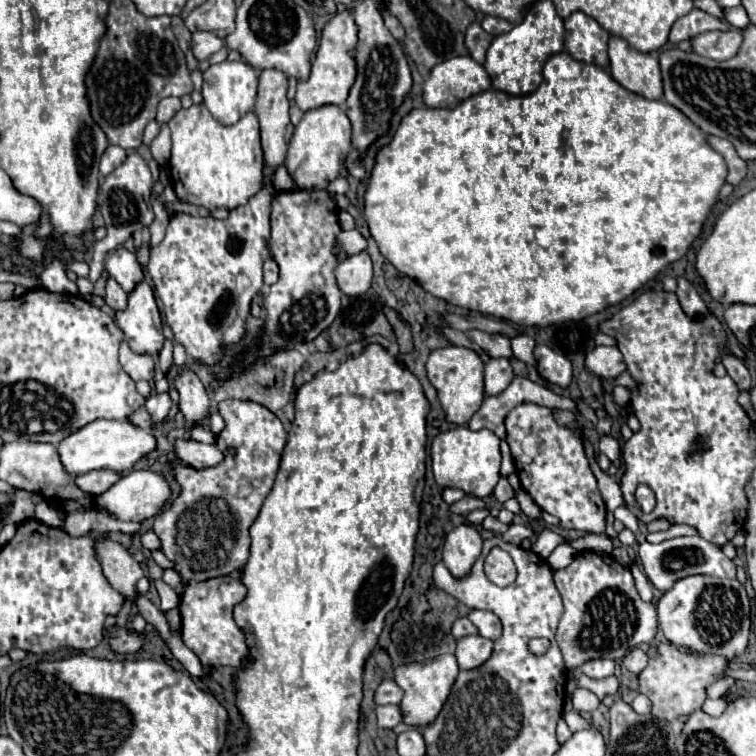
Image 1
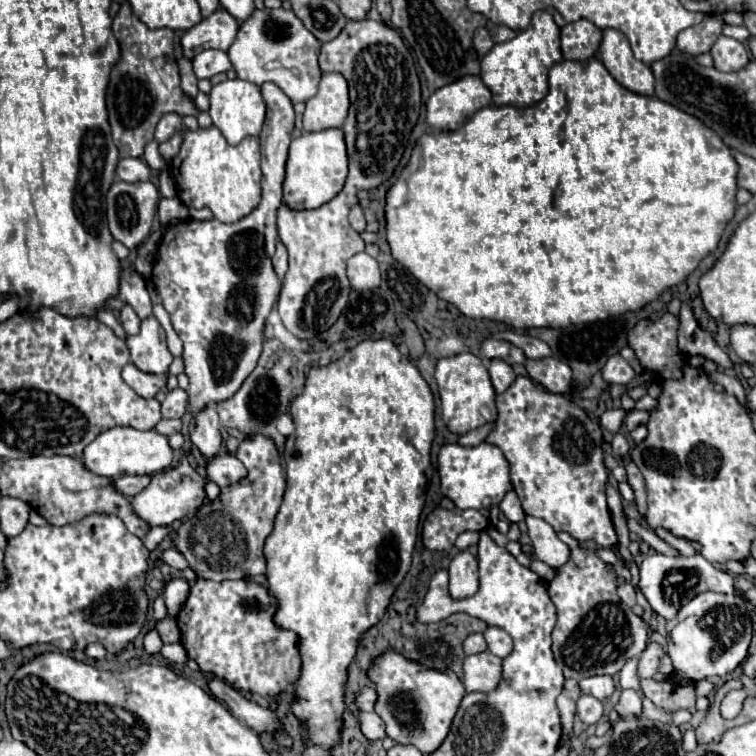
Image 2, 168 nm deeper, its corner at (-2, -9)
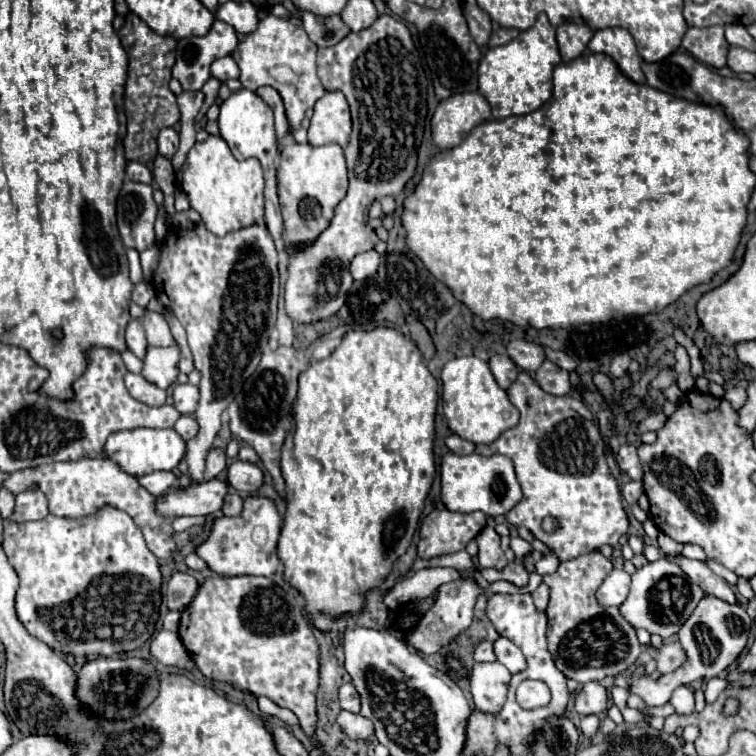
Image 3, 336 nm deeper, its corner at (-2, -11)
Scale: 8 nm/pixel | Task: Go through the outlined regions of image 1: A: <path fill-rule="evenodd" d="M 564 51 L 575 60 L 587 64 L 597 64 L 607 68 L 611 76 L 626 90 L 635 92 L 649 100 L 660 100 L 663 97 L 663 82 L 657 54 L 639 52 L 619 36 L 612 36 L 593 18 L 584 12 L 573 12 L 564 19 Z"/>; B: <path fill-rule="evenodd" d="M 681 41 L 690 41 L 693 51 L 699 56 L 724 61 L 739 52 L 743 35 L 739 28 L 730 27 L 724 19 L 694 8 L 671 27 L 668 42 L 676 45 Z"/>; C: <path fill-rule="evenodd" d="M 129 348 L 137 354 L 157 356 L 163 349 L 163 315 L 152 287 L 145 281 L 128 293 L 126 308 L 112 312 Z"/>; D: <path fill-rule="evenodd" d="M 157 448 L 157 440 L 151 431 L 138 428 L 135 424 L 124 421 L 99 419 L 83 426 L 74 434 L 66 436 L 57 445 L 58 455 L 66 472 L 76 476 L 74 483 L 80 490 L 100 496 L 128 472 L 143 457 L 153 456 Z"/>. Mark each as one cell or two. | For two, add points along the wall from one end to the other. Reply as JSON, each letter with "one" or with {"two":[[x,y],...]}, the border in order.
{"A":{"two":[[610,35],[607,42],[607,67]]},"B":{"two":[[729,26],[725,30],[713,29],[705,31],[694,36],[690,41]]},"C":"one","D":{"two":[[124,474],[113,469],[99,468],[81,473],[76,477]]}}

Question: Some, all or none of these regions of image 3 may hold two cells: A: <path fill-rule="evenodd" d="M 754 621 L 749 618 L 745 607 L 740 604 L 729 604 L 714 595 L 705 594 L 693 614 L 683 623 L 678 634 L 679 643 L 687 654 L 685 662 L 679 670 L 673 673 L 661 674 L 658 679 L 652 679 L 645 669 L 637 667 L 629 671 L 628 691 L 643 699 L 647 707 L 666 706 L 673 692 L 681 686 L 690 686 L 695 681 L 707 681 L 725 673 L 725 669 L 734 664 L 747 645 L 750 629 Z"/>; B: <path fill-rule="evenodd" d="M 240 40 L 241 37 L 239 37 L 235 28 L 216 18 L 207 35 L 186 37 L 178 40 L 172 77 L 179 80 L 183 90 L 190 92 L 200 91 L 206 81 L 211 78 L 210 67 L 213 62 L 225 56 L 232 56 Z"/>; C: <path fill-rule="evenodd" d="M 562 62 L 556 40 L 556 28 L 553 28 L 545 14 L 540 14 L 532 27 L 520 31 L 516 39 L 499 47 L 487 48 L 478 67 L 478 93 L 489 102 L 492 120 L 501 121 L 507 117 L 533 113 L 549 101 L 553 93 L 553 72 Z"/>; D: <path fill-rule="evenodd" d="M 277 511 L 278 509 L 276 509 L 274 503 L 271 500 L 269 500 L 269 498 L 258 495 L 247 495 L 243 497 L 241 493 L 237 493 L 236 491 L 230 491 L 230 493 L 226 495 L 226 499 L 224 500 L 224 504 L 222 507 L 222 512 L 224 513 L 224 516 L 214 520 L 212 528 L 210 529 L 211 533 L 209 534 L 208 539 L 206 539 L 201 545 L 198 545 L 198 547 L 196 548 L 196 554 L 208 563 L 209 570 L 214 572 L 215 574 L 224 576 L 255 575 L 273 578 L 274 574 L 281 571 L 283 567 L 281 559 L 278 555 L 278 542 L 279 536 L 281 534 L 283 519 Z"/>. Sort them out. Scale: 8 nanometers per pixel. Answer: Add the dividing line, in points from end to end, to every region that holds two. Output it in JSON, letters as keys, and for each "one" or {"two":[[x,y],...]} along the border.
{"A":"one","B":"one","C":"one","D":{"two":[[244,497],[242,510],[239,514],[236,516],[224,516]]}}

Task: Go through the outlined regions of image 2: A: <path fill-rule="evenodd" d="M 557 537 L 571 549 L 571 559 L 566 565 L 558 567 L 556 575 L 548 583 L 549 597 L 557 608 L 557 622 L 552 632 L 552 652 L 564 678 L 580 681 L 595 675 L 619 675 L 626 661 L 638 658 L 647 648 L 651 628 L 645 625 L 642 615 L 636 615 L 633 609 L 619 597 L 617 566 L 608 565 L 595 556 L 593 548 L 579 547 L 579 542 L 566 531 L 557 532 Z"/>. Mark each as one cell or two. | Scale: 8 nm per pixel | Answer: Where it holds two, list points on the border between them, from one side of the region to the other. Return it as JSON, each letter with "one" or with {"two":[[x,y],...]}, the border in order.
{"A":"one"}

